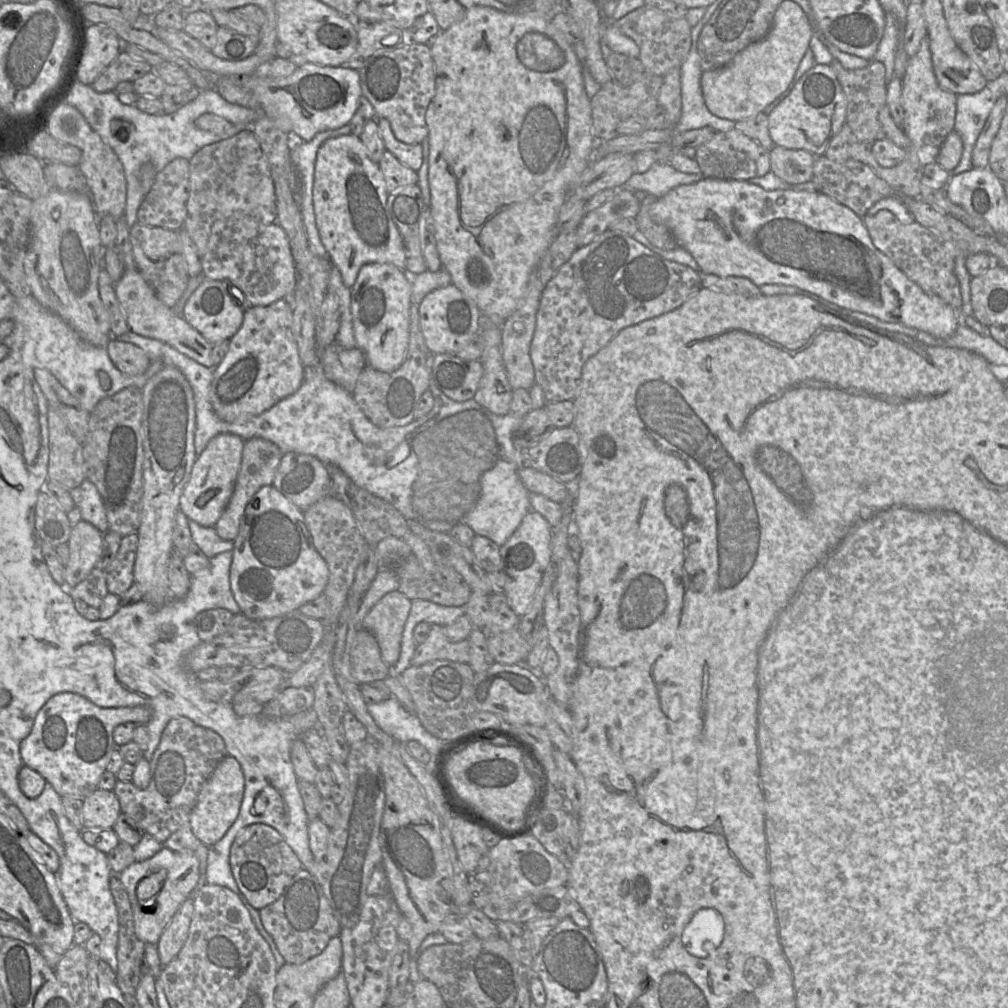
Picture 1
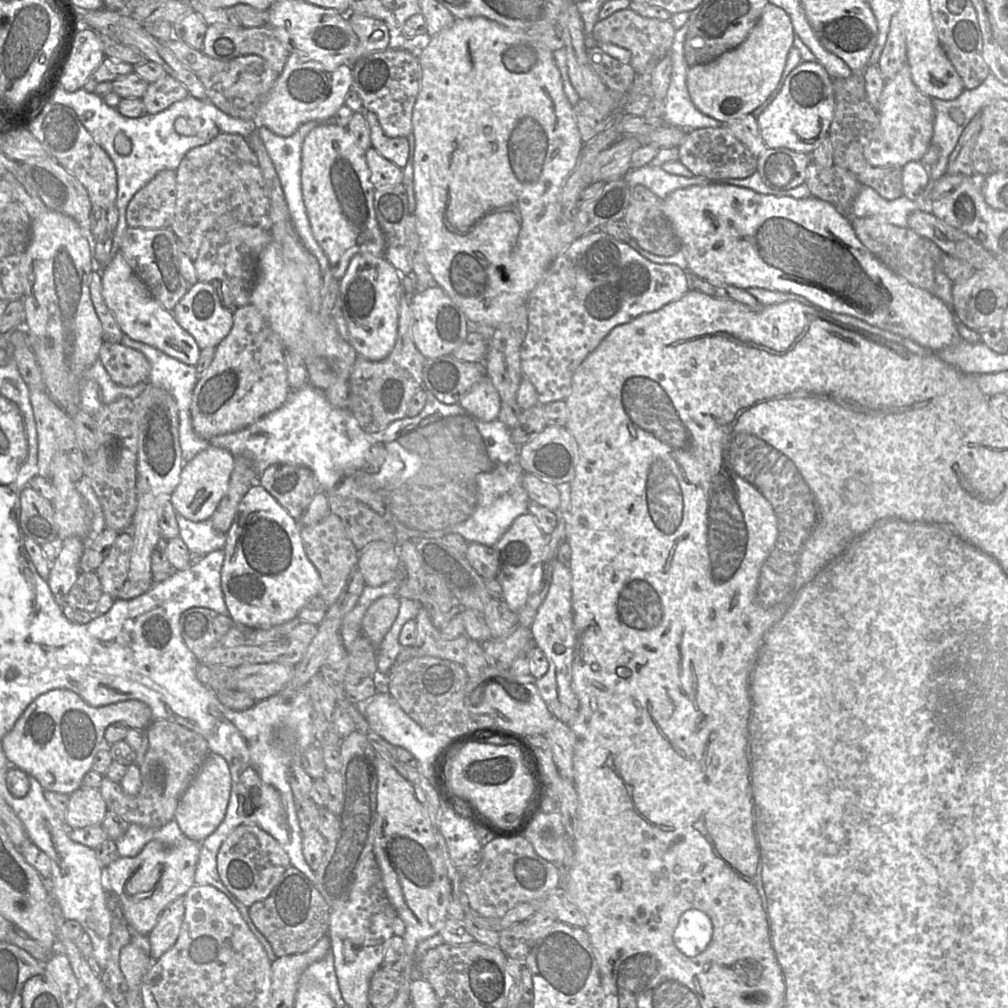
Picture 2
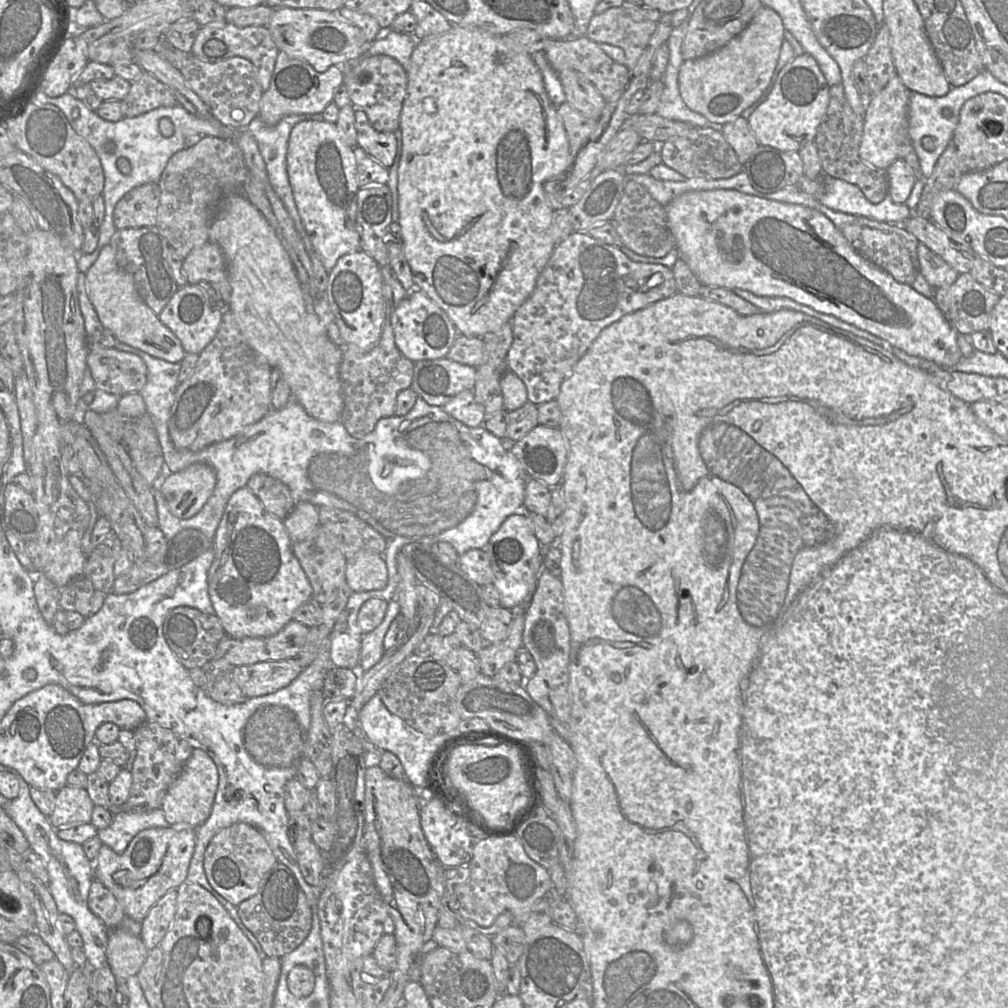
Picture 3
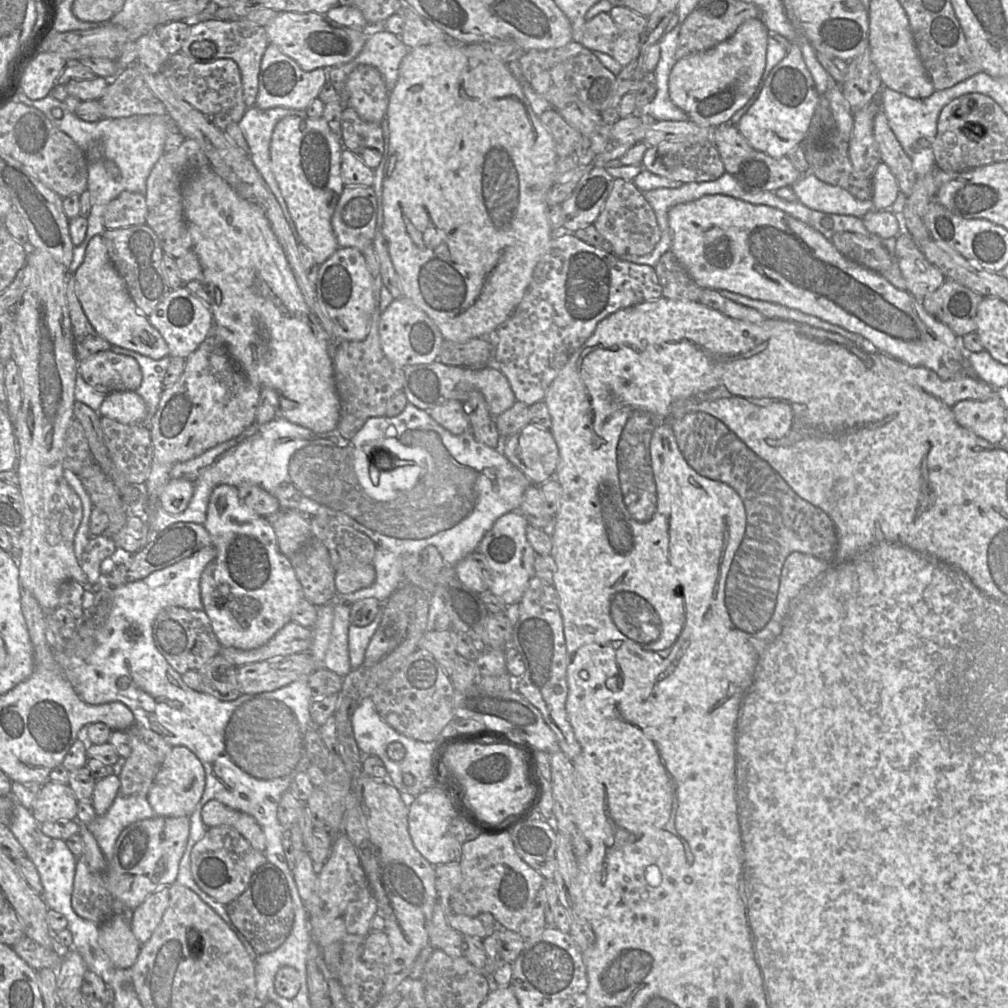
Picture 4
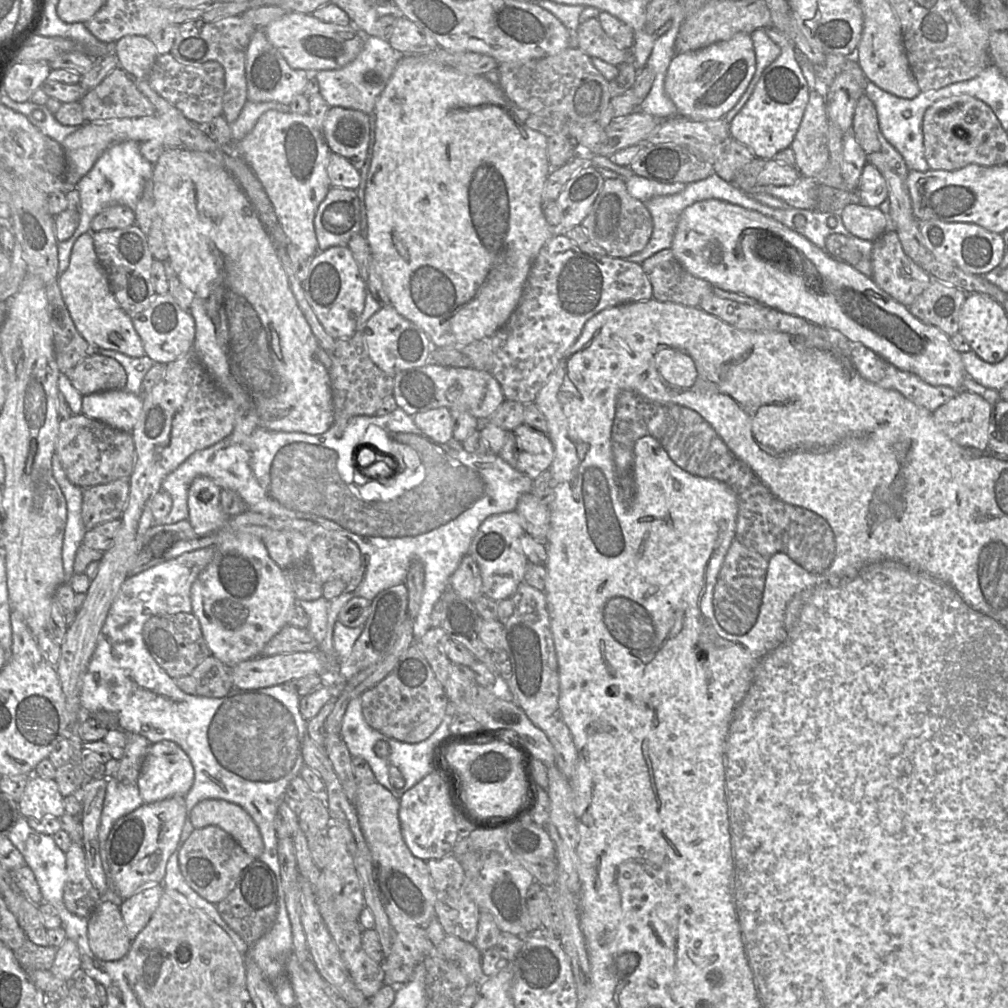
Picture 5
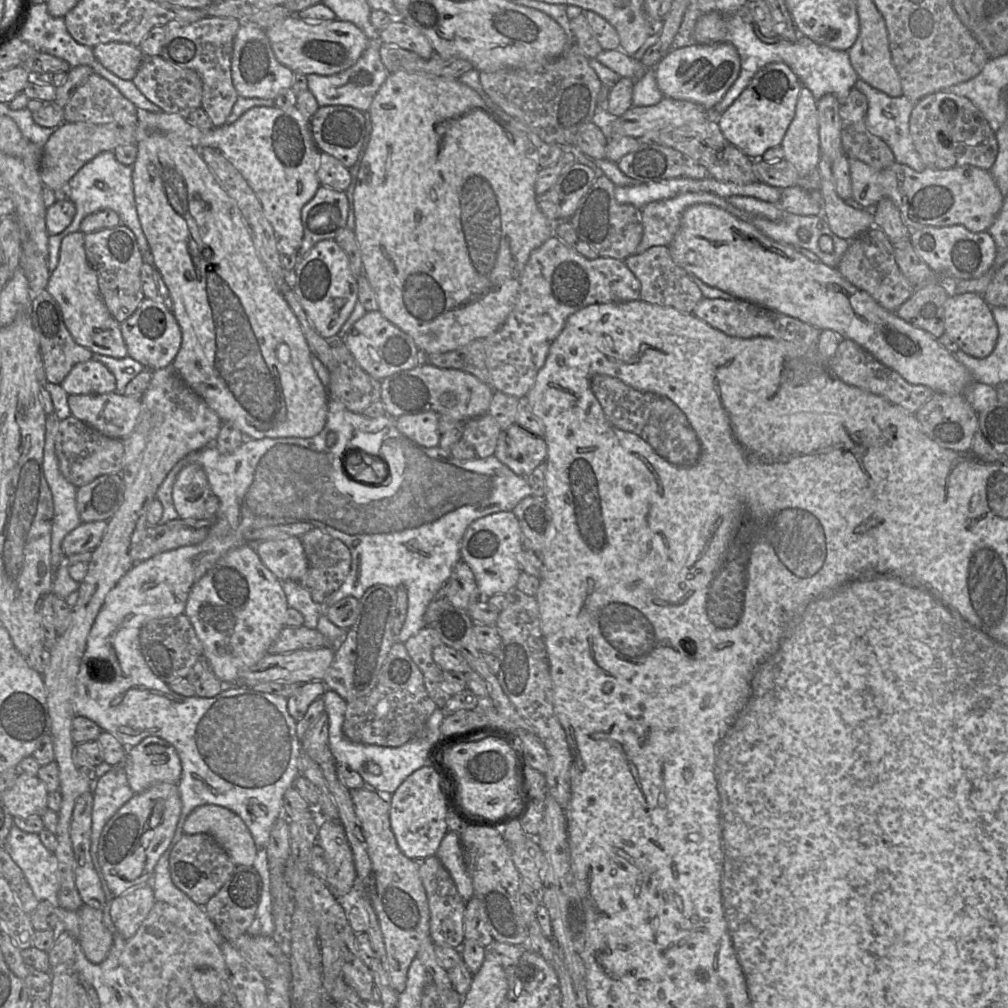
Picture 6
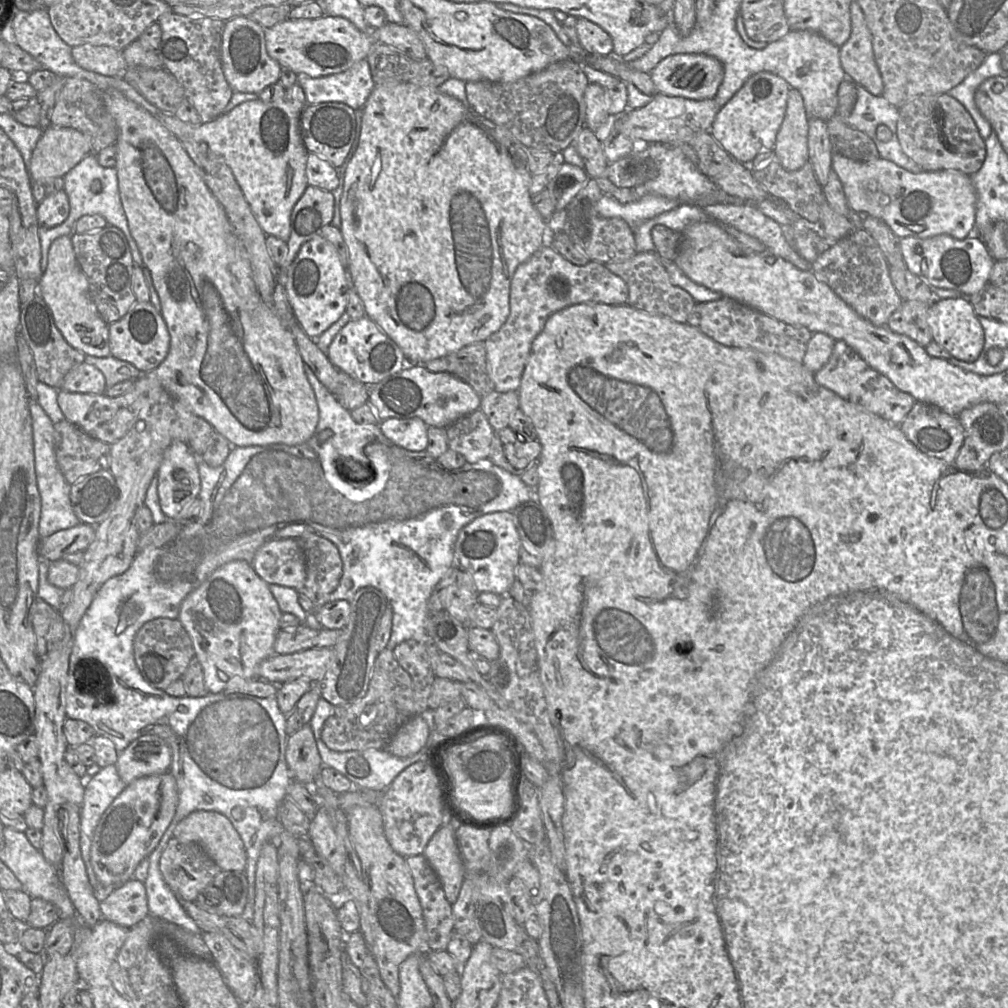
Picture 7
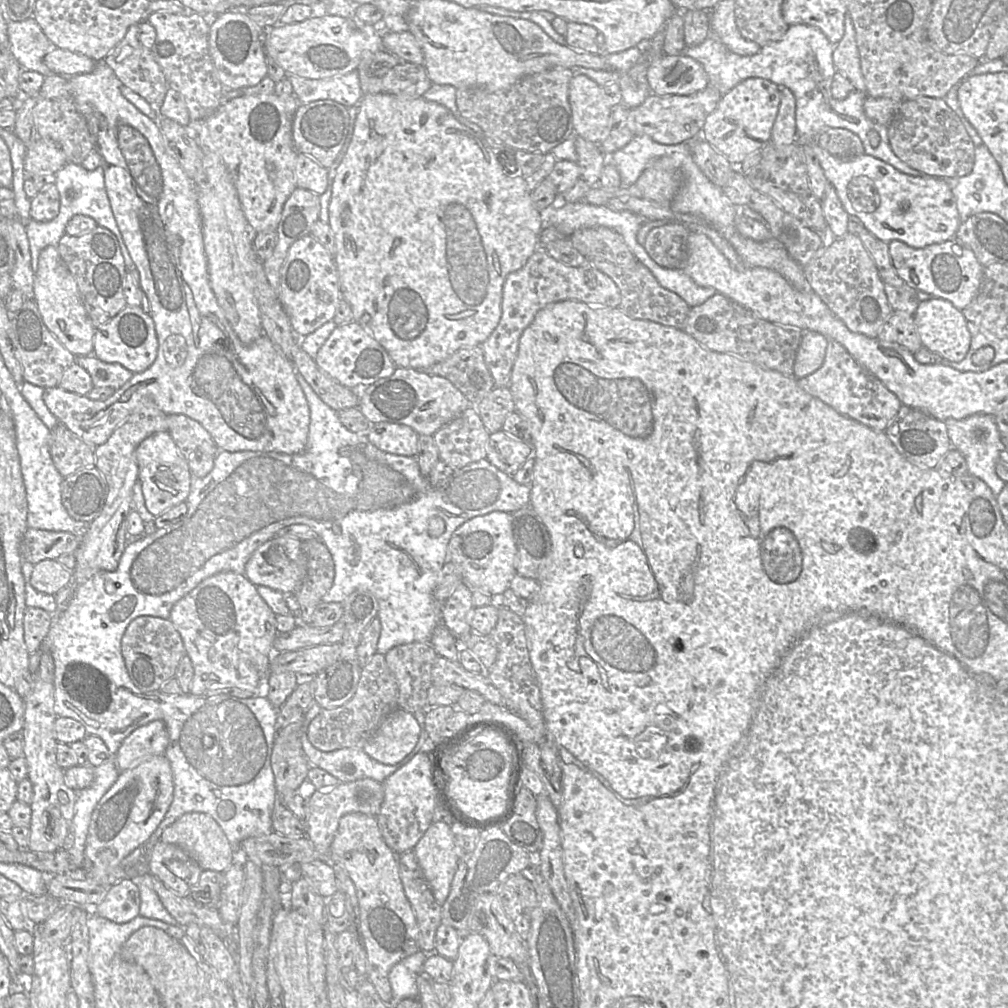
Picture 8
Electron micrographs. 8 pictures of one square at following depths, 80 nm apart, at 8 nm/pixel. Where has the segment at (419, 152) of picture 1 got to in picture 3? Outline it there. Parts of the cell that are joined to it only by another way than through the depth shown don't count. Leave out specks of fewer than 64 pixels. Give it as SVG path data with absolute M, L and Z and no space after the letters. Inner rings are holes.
M355 109L356 147L362 149L372 159L389 168L398 155L399 142L396 133L376 130L366 114Z

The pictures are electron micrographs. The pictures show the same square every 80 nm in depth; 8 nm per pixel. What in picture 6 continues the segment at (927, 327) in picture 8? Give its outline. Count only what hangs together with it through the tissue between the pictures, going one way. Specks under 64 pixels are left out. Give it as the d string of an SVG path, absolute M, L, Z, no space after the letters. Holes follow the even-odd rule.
M964 293L950 296L944 305L944 335L953 340L958 349L969 356L983 359L995 348L998 339L998 327L992 308L981 294Z

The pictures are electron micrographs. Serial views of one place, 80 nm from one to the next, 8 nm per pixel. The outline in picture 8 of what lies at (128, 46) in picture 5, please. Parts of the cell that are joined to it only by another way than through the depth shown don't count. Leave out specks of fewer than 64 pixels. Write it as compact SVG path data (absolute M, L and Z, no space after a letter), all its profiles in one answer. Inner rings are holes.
M55 48L49 52L44 62L53 74L74 76L88 74L93 71L97 62L85 55L73 53L69 50Z

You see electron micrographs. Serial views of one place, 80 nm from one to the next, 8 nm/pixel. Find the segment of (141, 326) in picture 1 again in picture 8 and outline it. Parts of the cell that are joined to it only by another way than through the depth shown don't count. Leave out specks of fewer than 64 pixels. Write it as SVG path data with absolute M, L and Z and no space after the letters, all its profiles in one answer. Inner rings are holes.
M56 245L48 246L39 256L32 299L36 302L46 327L69 352L75 356L93 355L93 338L96 327L87 315L76 281L60 257Z

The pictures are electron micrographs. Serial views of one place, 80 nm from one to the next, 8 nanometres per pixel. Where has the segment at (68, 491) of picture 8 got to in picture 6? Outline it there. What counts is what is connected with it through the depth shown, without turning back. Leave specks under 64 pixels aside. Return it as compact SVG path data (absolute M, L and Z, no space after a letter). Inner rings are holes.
M105 474L77 488L76 504L83 523L108 521L120 508L125 484L120 474Z

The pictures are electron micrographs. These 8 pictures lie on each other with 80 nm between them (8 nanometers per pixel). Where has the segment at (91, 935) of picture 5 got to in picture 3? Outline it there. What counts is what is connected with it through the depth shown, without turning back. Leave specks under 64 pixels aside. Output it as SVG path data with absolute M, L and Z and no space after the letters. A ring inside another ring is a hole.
M121 927L109 932L107 960L119 984L124 984L129 977L138 974L149 951L140 937Z

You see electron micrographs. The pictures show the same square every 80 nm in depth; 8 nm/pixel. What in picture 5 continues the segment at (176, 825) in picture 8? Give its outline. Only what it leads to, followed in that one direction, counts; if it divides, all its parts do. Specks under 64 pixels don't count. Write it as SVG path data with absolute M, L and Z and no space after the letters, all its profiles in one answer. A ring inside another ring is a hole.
M207 800L197 805L190 816L194 830L216 826L230 834L252 857L258 859L264 844L252 817L239 805L225 800Z

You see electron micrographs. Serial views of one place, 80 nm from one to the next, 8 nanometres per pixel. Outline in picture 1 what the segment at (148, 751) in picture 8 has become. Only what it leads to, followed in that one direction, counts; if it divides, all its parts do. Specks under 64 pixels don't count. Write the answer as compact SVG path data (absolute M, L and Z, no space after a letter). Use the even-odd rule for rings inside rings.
M225 756L202 786L189 823L193 834L211 847L220 841L237 819L244 797L245 778L240 763L233 756Z

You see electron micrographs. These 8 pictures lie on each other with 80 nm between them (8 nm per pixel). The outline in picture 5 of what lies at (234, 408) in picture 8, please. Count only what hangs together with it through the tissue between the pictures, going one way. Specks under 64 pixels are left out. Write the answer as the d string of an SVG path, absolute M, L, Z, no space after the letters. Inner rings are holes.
M183 147L164 149L153 164L150 179L155 207L163 221L165 246L168 251L167 262L175 271L180 283L193 293L193 300L188 309L195 321L195 339L192 350L206 370L216 384L233 399L239 410L254 410L256 412L259 428L288 433L301 432L310 435L319 435L329 430L334 424L329 370L317 358L319 349L317 339L297 304L271 238L236 180L215 157ZM111 390L82 398L81 414L115 429L131 432L143 408L143 396Z

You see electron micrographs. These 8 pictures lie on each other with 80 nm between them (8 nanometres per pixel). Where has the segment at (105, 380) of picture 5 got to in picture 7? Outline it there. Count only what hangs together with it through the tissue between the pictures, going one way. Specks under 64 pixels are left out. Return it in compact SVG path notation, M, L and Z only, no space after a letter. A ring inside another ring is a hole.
M81 363L70 370L60 387L68 392L104 394L106 381L104 374L95 366Z

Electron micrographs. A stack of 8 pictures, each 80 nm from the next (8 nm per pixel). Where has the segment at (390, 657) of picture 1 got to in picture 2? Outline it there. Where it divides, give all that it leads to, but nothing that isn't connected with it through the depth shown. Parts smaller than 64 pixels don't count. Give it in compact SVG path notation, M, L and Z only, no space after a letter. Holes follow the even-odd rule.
M384 596L374 601L366 610L361 626L362 633L378 647L395 622L400 607L398 596Z

